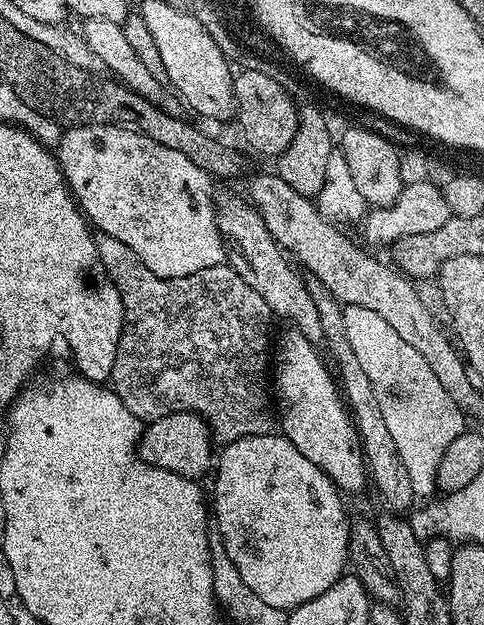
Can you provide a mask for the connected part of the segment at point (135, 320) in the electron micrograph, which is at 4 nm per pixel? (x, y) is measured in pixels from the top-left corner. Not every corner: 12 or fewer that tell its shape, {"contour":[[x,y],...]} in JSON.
{"contour":[[95,234],[137,419],[271,434],[272,316],[228,265],[156,277]]}

